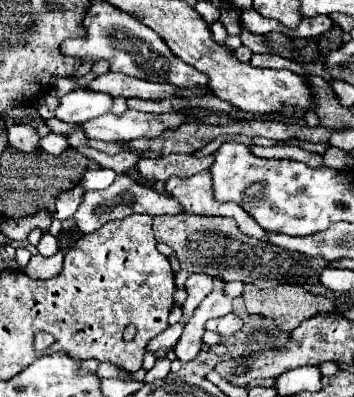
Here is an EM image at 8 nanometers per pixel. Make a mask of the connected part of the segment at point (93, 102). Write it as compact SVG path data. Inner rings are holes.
M77 86L74 91L62 97L56 109L56 117L72 125L82 125L84 121L104 115L112 107L112 101L114 99L106 93L96 93L96 91Z

